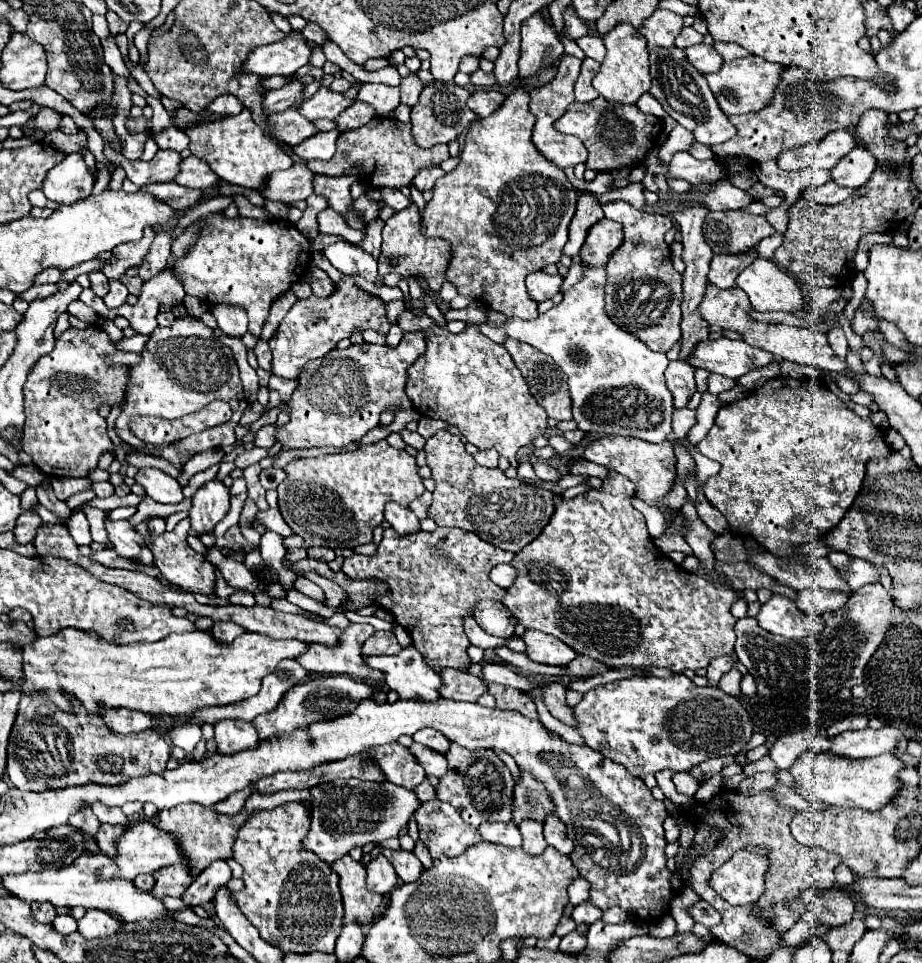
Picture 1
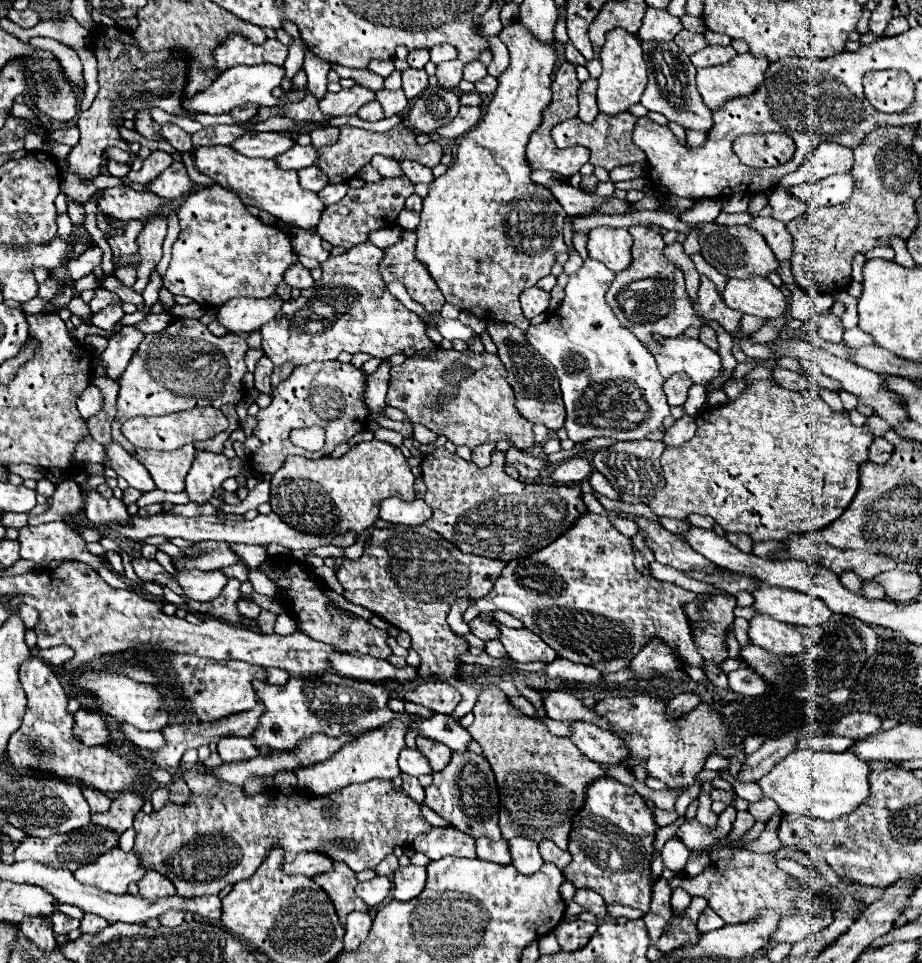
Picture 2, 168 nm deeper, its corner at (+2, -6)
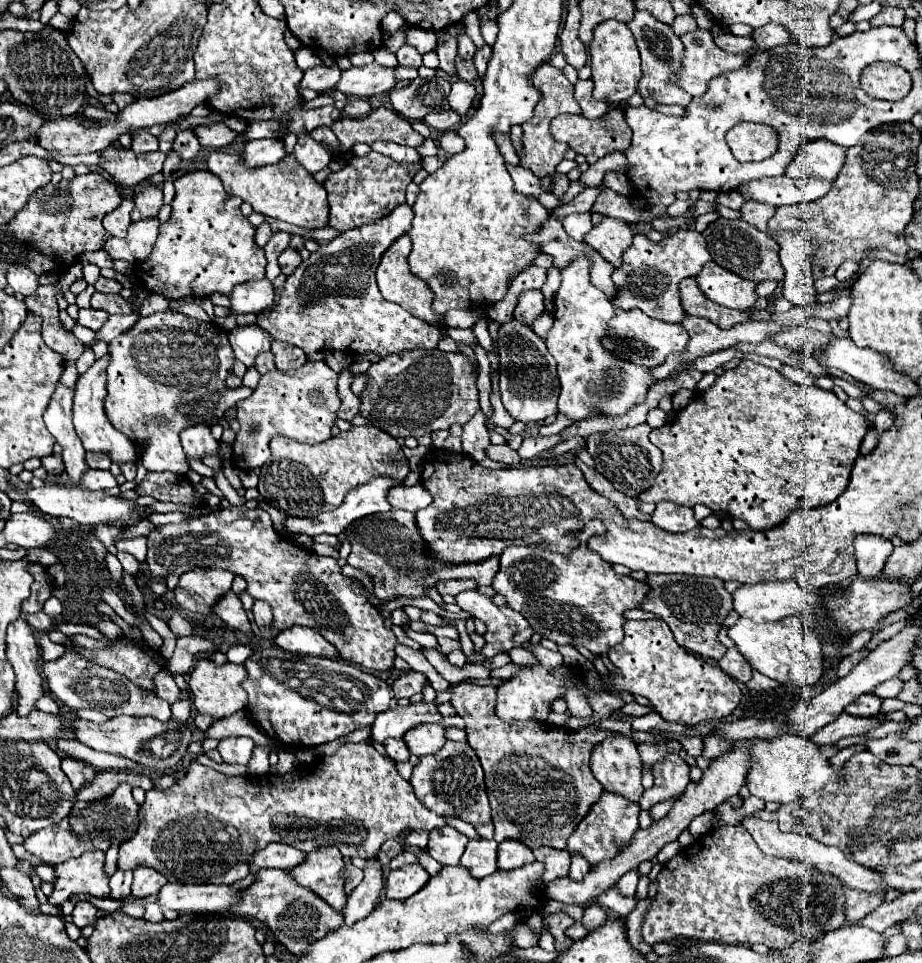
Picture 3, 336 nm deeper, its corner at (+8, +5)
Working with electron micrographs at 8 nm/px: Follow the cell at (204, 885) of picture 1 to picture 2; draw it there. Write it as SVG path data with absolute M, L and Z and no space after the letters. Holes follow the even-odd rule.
M169 910L169 912L165 912L161 916L161 924L163 926L171 926L171 928L183 924L183 920L185 920L185 912L175 912L175 910Z

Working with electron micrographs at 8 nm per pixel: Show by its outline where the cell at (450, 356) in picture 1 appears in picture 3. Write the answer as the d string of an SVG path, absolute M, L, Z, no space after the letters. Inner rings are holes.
M415 349L415 351L403 351L383 357L381 361L373 363L367 369L367 385L363 393L359 395L359 415L363 415L371 425L383 429L391 437L407 439L407 437L423 437L427 433L433 433L437 429L449 429L451 425L459 423L465 425L475 411L479 409L479 393L475 385L477 377L473 373L473 367L469 359L461 353L443 353L439 349Z

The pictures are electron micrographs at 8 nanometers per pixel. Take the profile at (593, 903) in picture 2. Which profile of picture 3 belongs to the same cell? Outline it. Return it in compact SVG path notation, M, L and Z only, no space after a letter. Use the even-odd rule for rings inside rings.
M571 853L571 871L569 871L569 877L571 879L583 879L583 875L591 869L589 861L585 857L579 857L579 853Z

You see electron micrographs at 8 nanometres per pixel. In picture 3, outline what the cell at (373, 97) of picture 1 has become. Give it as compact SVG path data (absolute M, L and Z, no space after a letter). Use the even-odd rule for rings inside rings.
M349 99L343 109L343 113L347 117L365 117L369 111L371 111L371 105L363 99Z

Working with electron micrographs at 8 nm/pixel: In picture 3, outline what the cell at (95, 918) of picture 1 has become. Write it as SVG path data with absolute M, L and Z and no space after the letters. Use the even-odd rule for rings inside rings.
M77 901L71 917L73 917L73 923L77 927L85 927L85 925L89 925L89 923L95 921L95 913L97 913L95 905L91 905L89 901Z

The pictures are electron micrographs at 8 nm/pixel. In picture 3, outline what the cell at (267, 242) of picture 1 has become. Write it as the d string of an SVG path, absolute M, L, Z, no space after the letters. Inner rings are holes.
M187 173L175 179L175 191L171 217L159 227L151 255L135 265L135 275L147 291L167 299L211 297L213 293L229 297L235 285L265 277L265 253L253 241L253 225L239 211L243 201L229 195L217 175Z

